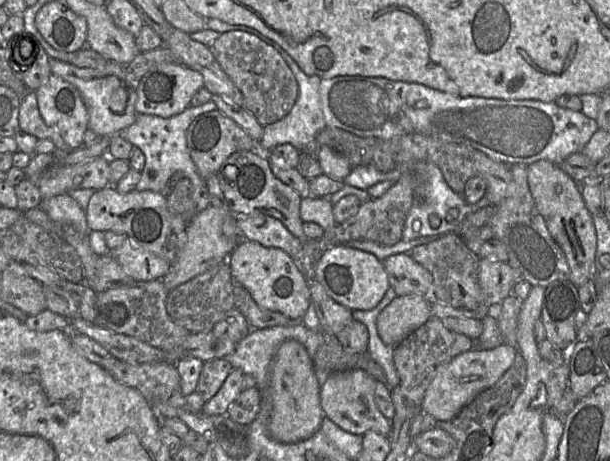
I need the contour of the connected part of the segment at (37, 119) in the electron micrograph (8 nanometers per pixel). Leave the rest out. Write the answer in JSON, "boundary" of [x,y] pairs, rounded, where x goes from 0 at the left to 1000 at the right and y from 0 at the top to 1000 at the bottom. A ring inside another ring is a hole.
{"boundary":[[[46,197],[34,208],[31,275],[34,284],[54,293],[62,304],[82,302],[100,332],[111,334],[118,328],[118,321],[105,308],[97,286],[74,269],[54,197]]]}

